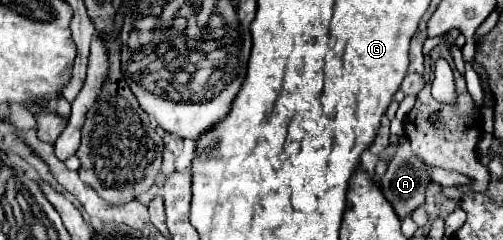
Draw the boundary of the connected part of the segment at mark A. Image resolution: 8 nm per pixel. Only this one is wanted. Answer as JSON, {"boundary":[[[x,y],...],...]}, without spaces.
{"boundary":[[[400,137],[398,149],[388,163],[388,171],[380,179],[382,193],[392,203],[400,219],[410,215],[426,201],[426,185],[430,183],[432,179],[428,165],[424,165],[424,161],[412,153],[408,139]]]}

